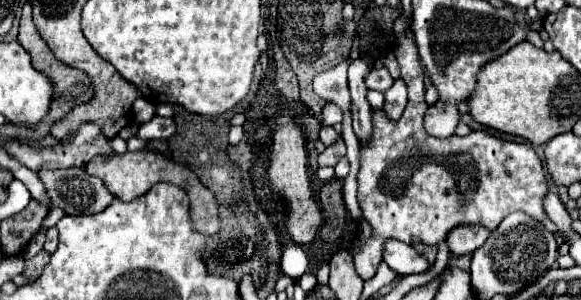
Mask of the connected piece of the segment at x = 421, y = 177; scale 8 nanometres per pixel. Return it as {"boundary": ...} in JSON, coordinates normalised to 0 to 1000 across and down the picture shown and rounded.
{"boundary":[[[690,127],[683,160],[680,160],[680,193],[687,207],[687,260],[701,280],[701,300],[704,300],[704,340],[701,340],[701,360],[694,373],[694,387],[687,393],[687,407],[676,407],[676,400],[666,400],[666,387],[656,373],[656,367],[642,367],[642,480],[632,480],[628,493],[621,493],[621,567],[618,567],[618,587],[614,587],[614,607],[618,607],[618,647],[614,647],[614,667],[618,667],[618,687],[621,700],[628,707],[628,733],[639,747],[642,760],[642,780],[625,800],[618,813],[618,833],[608,847],[608,867],[611,867],[611,900],[614,913],[625,927],[625,933],[635,933],[645,920],[649,907],[649,860],[659,847],[656,827],[663,813],[663,800],[690,800],[697,813],[735,813],[735,820],[749,820],[756,813],[759,800],[769,793],[773,767],[787,747],[828,747],[842,767],[855,760],[855,747],[876,713],[876,707],[886,707],[886,700],[900,700],[907,707],[910,720],[924,727],[924,733],[935,733],[935,753],[954,780],[962,780],[962,767],[957,750],[945,733],[943,720],[938,720],[938,700],[935,700],[935,653],[938,653],[938,627],[945,627],[941,613],[941,593],[938,593],[938,573],[935,573],[935,553],[931,553],[931,533],[924,520],[924,507],[910,487],[910,480],[893,480],[893,473],[876,473],[876,467],[862,467],[862,460],[852,460],[831,433],[821,433],[821,440],[811,440],[804,453],[776,453],[769,467],[756,467],[756,460],[745,460],[731,440],[731,420],[728,420],[728,380],[735,367],[735,347],[731,347],[731,287],[728,287],[728,233],[725,233],[725,207],[721,207],[721,187],[718,187],[718,147],[714,133],[707,127]]]}

